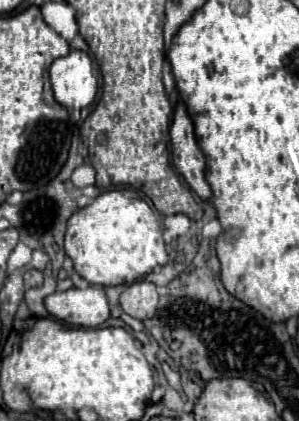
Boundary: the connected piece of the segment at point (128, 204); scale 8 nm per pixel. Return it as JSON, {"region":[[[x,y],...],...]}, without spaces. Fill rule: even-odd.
{"region":[[[130,189],[104,191],[90,205],[78,209],[68,219],[64,251],[72,259],[74,271],[80,277],[102,287],[130,285],[168,261],[158,215],[136,191]]]}

